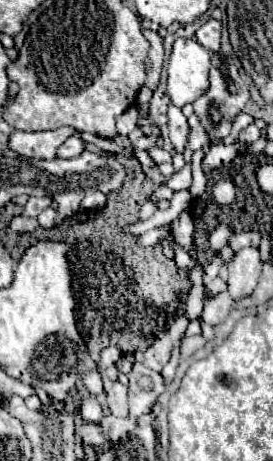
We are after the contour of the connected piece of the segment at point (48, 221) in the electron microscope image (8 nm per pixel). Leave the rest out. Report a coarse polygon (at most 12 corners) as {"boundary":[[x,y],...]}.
{"boundary":[[53,207],[37,217],[41,227],[49,229],[61,221]]}

